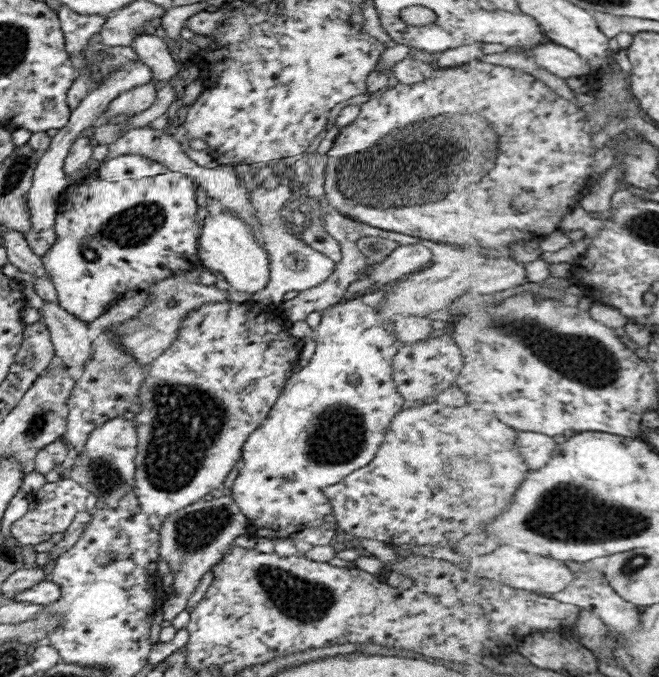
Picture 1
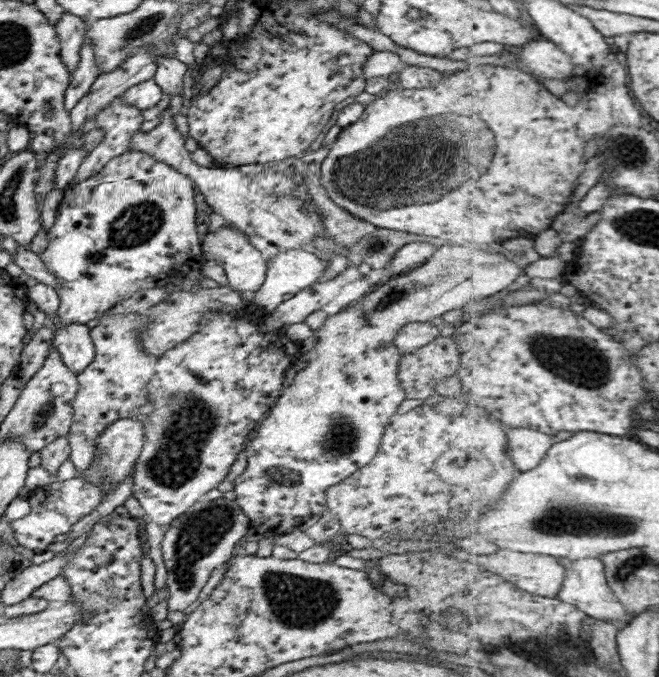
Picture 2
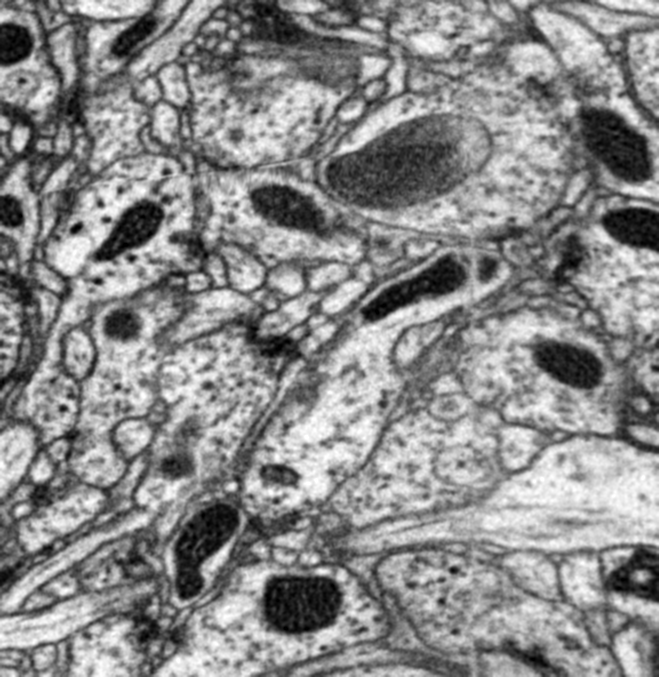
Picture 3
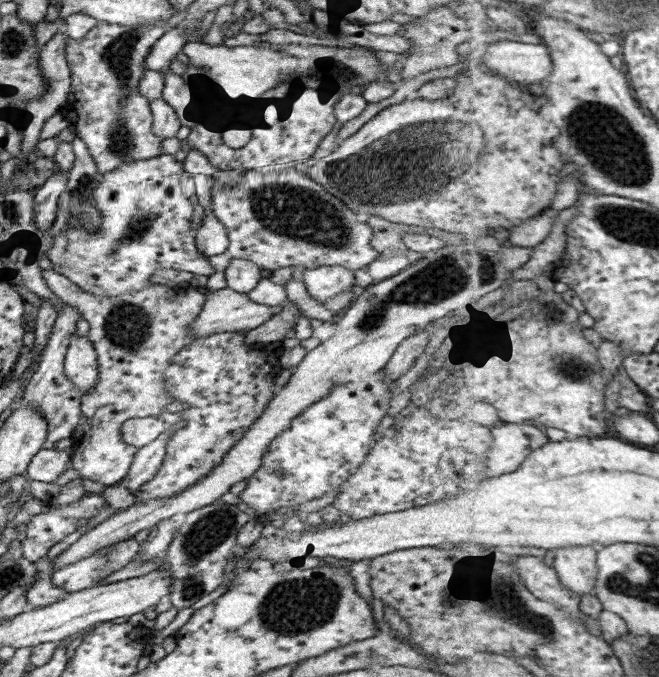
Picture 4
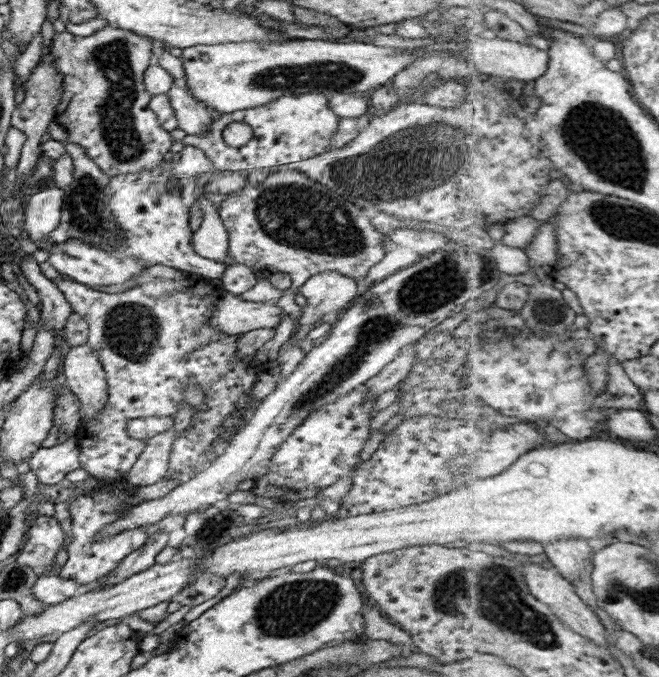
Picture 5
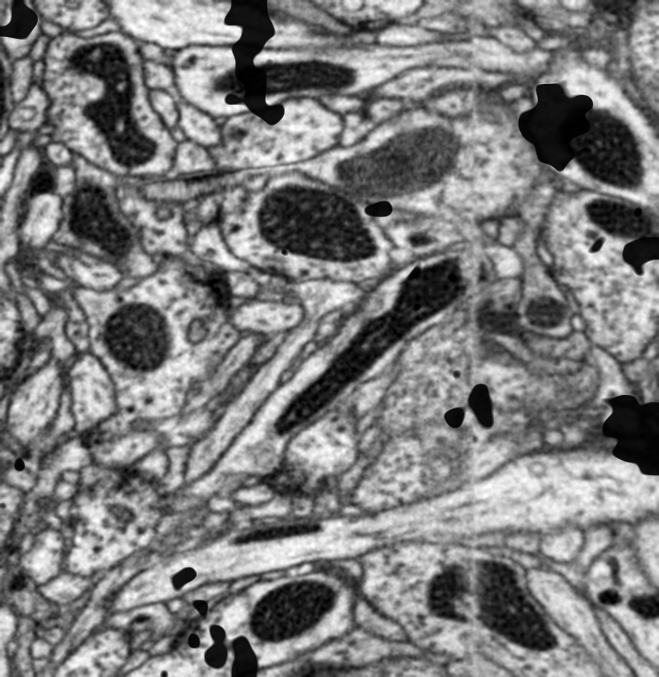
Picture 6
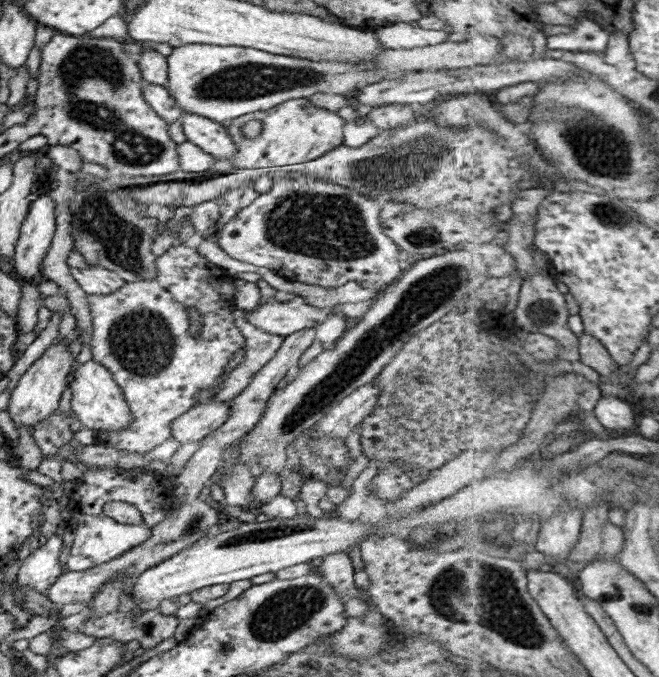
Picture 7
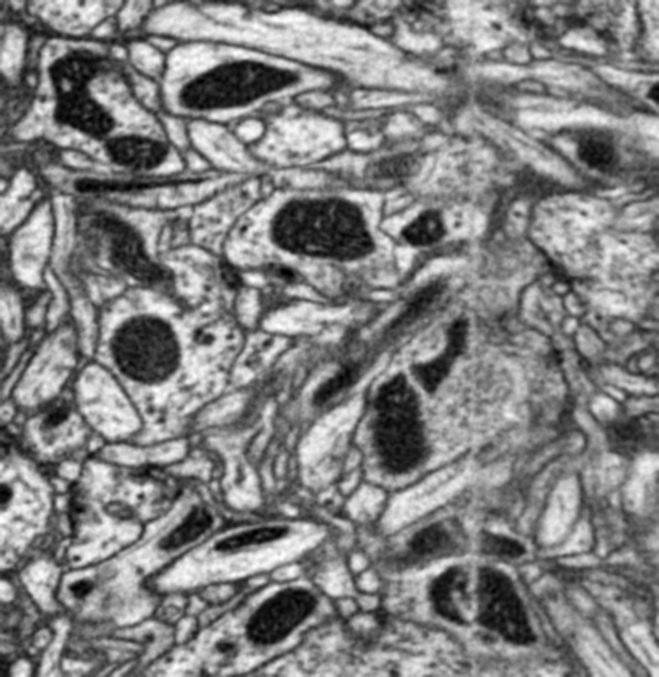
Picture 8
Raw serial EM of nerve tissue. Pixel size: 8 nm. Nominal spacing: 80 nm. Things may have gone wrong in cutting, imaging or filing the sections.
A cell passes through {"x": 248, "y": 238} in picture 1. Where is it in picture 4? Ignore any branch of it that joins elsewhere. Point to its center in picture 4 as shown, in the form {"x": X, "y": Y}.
{"x": 240, "y": 275}

